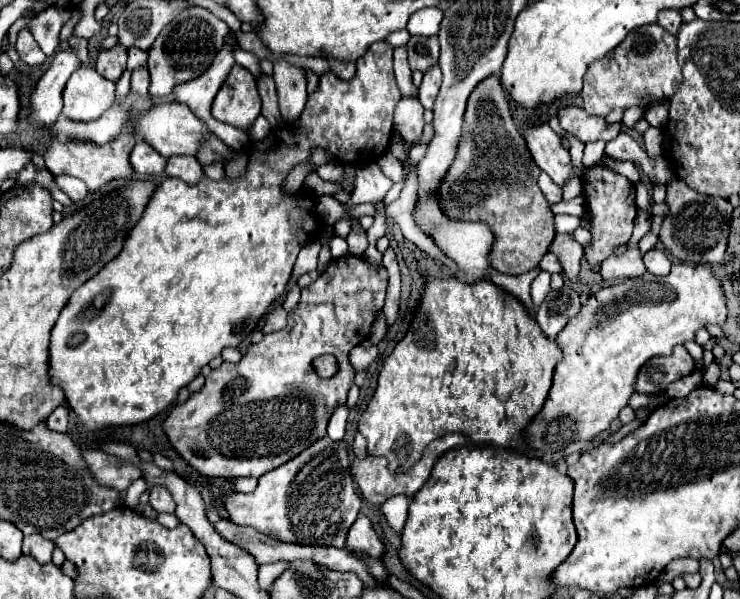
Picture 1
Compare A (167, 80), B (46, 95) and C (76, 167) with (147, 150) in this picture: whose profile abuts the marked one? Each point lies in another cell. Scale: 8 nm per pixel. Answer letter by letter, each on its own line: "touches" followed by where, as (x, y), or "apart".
A: apart
B: apart
C: touches (129, 157)

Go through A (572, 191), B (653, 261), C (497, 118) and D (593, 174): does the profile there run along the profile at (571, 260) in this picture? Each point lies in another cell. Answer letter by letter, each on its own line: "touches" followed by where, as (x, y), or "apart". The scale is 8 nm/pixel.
A: apart
B: apart
C: touches (551, 241)
D: touches (584, 253)

